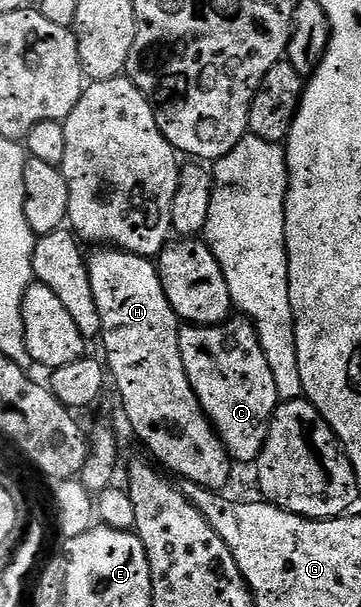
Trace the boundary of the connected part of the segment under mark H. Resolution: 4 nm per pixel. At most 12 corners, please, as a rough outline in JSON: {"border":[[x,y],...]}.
{"border":[[98,249],[90,295],[122,411],[163,468],[221,492],[155,260]]}

